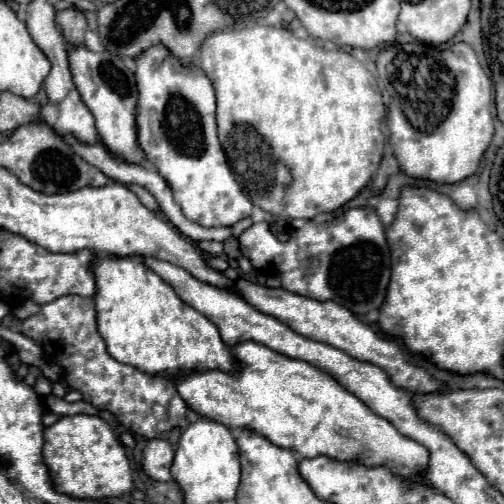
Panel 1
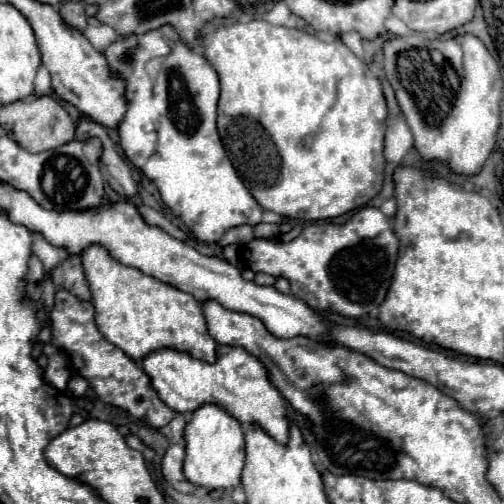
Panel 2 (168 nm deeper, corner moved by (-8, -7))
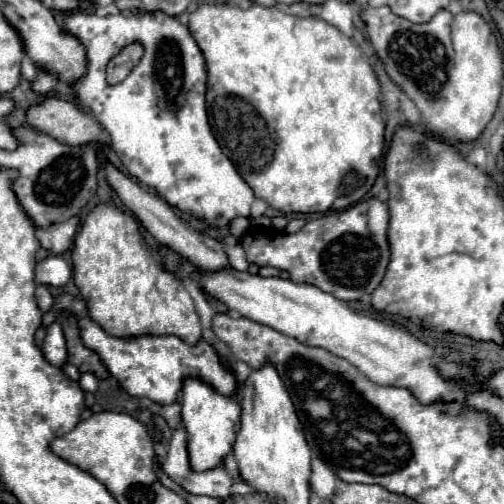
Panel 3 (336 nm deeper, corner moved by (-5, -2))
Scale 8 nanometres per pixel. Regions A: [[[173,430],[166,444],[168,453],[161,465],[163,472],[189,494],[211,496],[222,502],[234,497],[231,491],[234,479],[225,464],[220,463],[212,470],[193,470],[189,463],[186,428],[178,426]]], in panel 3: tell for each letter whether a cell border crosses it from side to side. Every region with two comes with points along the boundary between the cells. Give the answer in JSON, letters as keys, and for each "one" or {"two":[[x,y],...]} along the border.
{"A":"one"}

